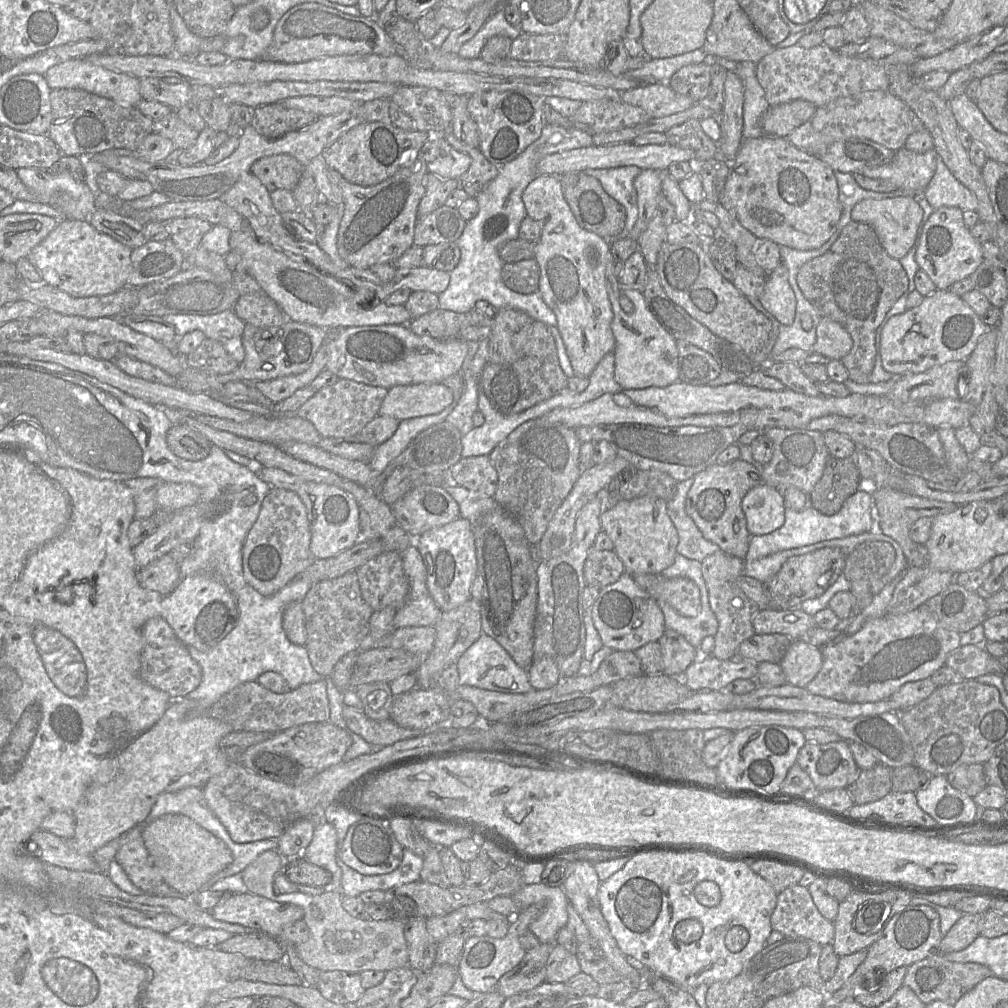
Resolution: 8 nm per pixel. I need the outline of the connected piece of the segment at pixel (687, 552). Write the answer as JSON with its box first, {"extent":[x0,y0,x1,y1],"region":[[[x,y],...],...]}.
{"extent":[667,478,720,562],"region":[[[691,478],[677,483],[674,497],[667,502],[667,513],[679,538],[676,548],[677,554],[702,562],[706,557],[720,551],[720,548],[703,537],[685,511],[685,501],[692,482]]]}

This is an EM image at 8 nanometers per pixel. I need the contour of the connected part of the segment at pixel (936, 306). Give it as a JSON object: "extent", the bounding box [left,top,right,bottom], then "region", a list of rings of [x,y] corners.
{"extent":[880,289,988,377],"region":[[[937,289],[924,296],[920,305],[891,317],[884,325],[880,338],[882,366],[898,377],[924,372],[950,361],[964,361],[987,330],[988,327],[960,296],[951,290]]]}

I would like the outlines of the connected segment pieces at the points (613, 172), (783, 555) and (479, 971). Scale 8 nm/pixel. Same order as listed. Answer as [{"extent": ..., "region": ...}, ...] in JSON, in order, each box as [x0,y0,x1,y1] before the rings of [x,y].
[{"extent":[584,165,642,243],"region":[[[630,165],[614,168],[589,168],[584,171],[586,174],[598,179],[604,190],[626,209],[626,226],[623,232],[616,237],[608,239],[608,243],[620,238],[628,237],[636,224],[639,215],[634,180],[640,174],[642,169]]]},{"extent":[743,544,815,583],"region":[[[815,544],[807,545],[797,550],[783,550],[744,565],[743,575],[767,583],[781,569],[783,563],[790,557],[815,551]]]},{"extent":[458,905,541,994],"region":[[[531,905],[512,919],[508,919],[509,929],[504,938],[497,939],[487,935],[469,937],[458,963],[459,978],[463,984],[475,994],[485,994],[494,990],[499,979],[524,958],[526,951],[520,944],[520,937],[529,930],[529,926],[540,916],[540,913],[541,909],[538,906]]]}]

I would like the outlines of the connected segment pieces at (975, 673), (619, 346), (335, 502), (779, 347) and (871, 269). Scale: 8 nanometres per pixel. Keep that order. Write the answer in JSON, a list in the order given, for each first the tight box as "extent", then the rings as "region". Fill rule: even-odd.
[{"extent":[945,645,990,680],"region":[[[964,645],[948,656],[945,665],[966,680],[975,680],[990,673],[990,654],[983,646]]]},{"extent":[607,257,679,389],"region":[[[612,257],[607,263],[607,292],[613,311],[611,329],[615,337],[614,378],[623,389],[643,389],[666,387],[679,381],[678,348],[676,340],[660,325],[650,312],[642,292],[623,287],[613,275],[613,267],[618,259]],[[621,294],[627,296],[634,305],[631,314],[625,313],[620,304]]]},{"extent":[258,466,361,560],"region":[[[260,466],[258,474],[273,488],[297,493],[306,506],[311,529],[310,549],[316,560],[328,559],[350,549],[361,539],[360,510],[356,500],[343,489],[291,475],[277,467]]]},{"extent":[768,314,816,357],"region":[[[796,314],[791,325],[780,325],[776,342],[768,357],[776,356],[790,348],[812,352],[815,341],[816,328],[812,327],[809,331],[804,330],[801,323],[801,316]]]},{"extent":[796,221,909,384],"region":[[[850,221],[829,251],[801,266],[796,280],[821,316],[838,322],[849,333],[852,348],[839,360],[848,372],[848,379],[859,384],[869,383],[875,365],[876,330],[909,286],[900,261],[887,254],[869,225]]]}]

